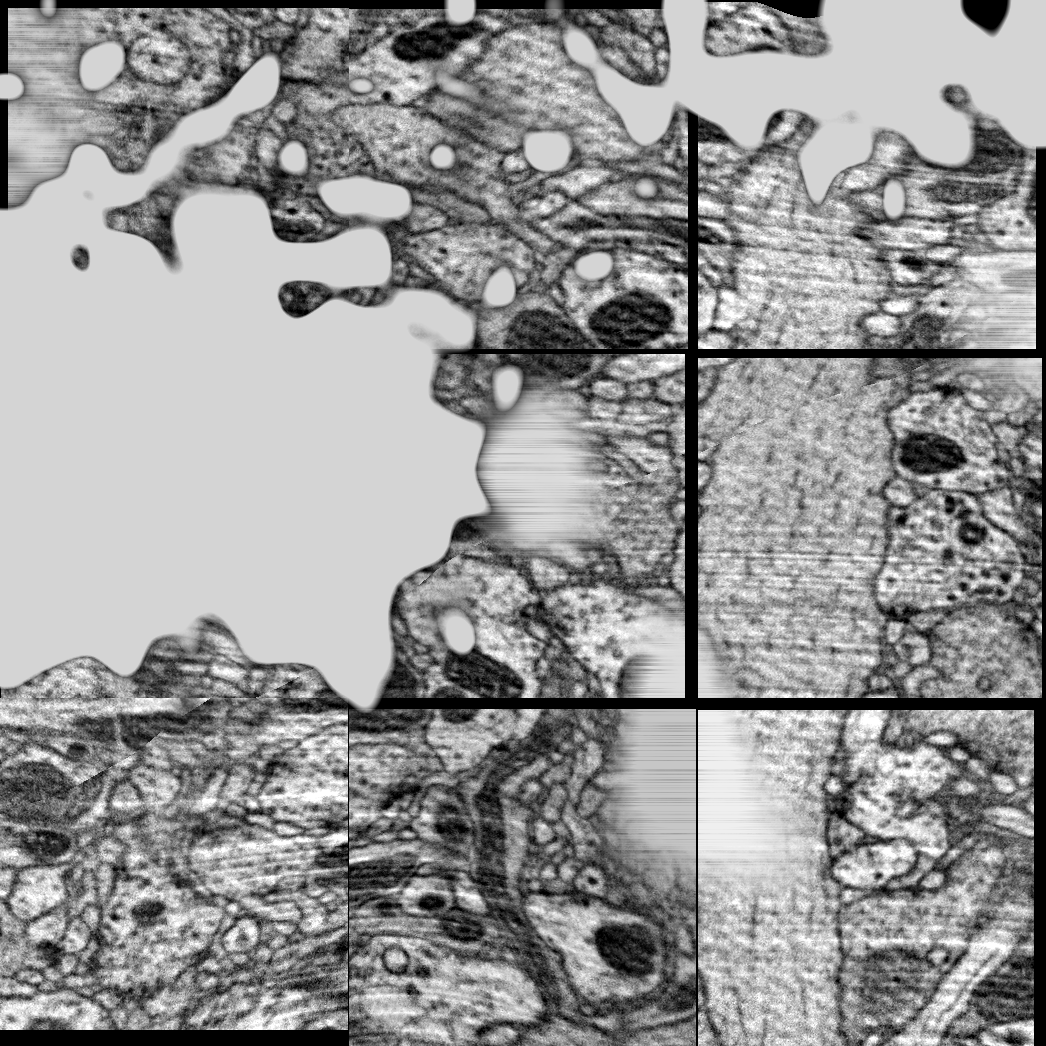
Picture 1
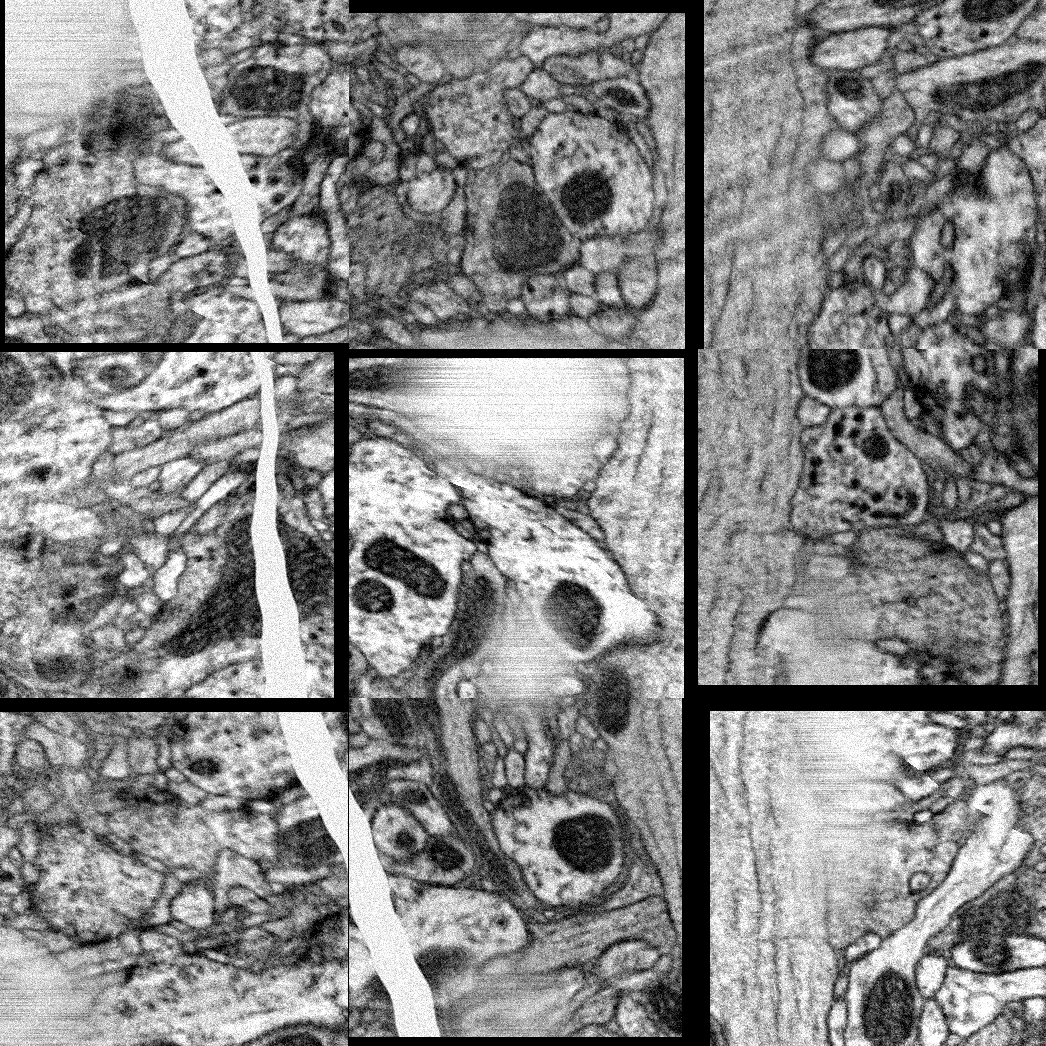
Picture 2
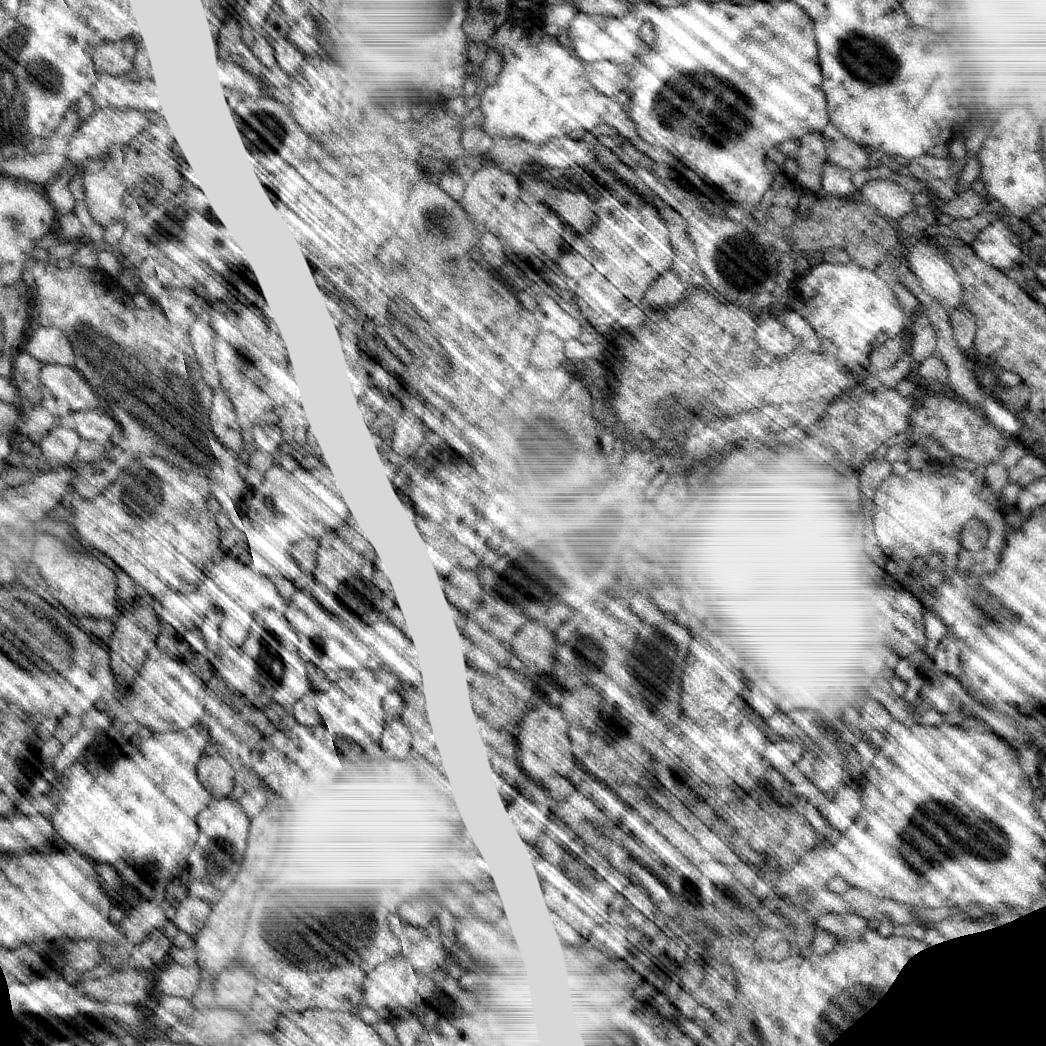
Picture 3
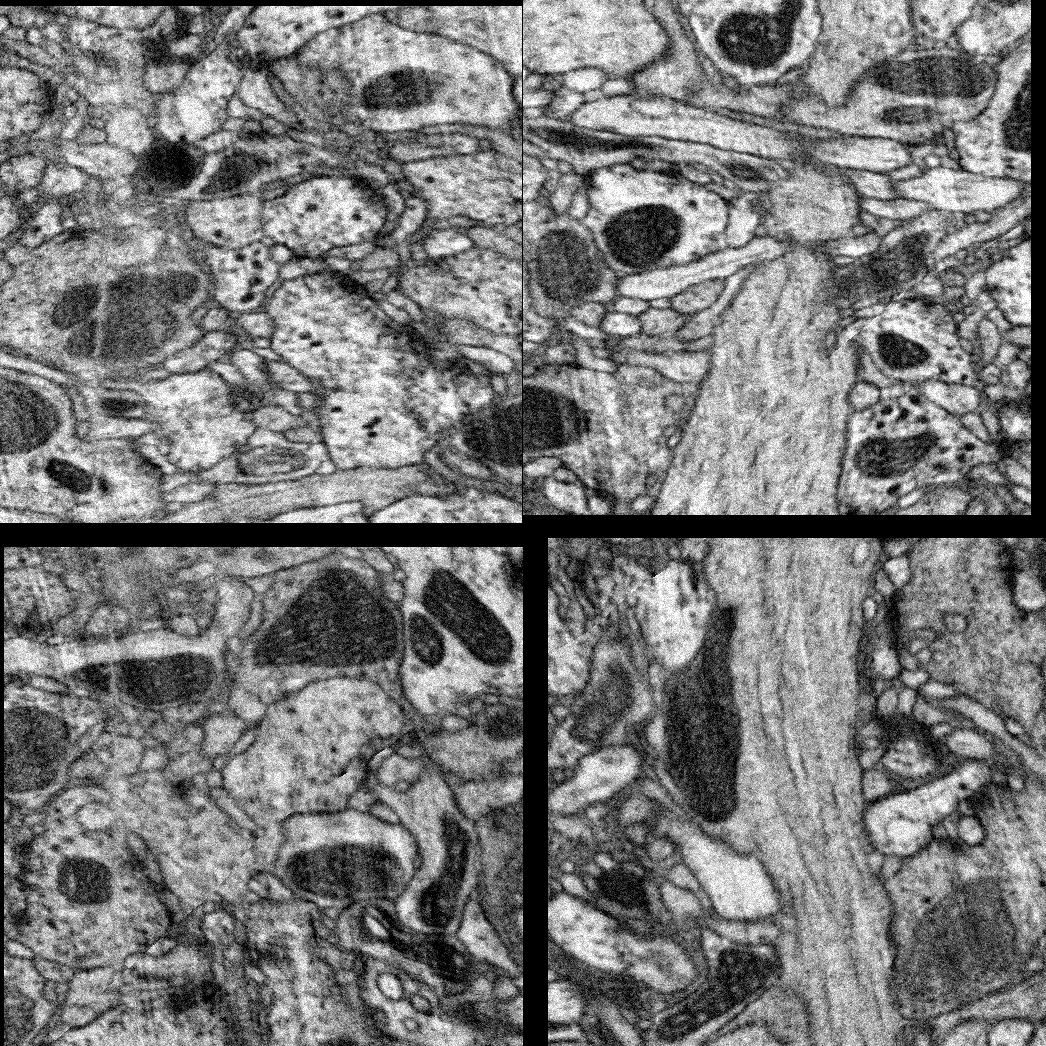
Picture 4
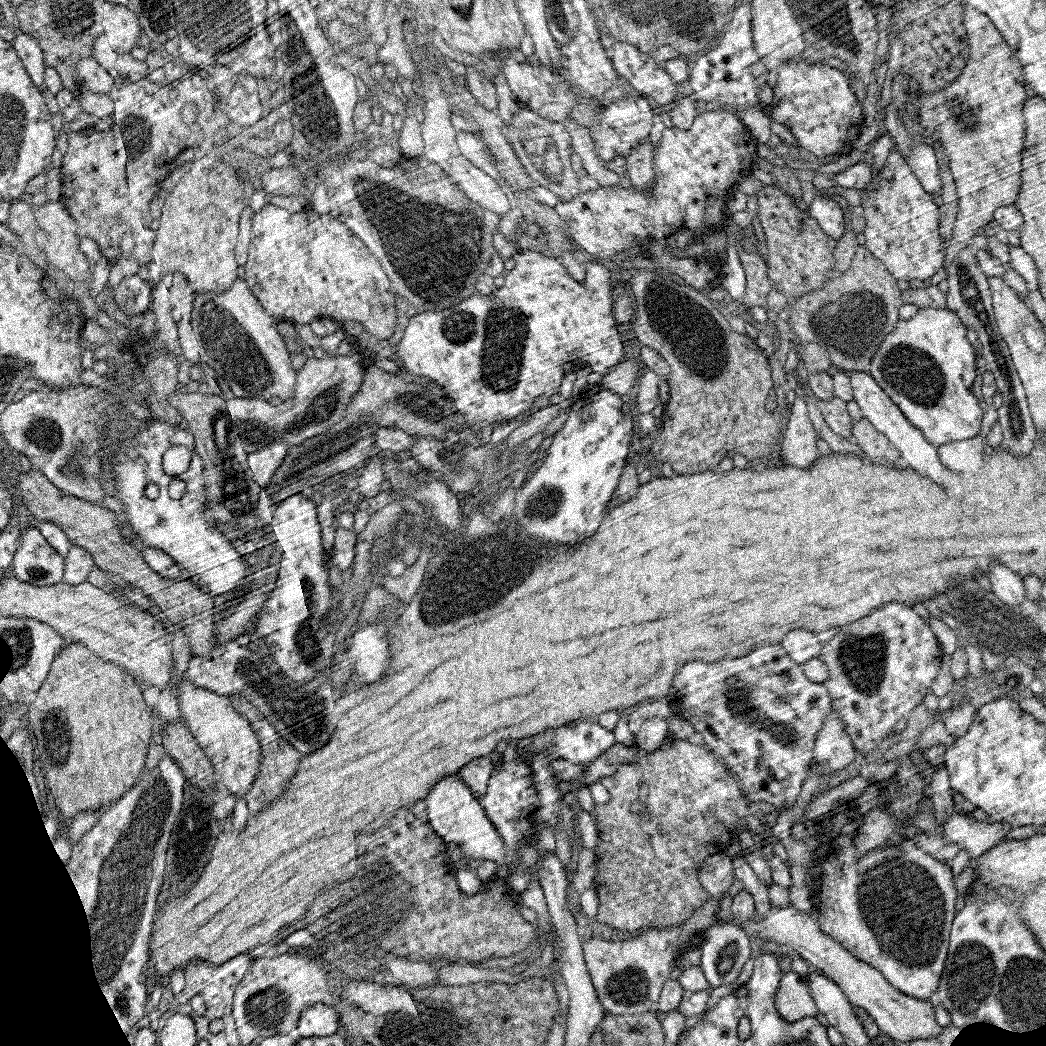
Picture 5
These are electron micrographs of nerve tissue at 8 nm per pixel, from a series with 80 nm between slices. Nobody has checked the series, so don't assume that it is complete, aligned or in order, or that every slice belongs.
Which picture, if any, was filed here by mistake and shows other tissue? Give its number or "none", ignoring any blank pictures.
3

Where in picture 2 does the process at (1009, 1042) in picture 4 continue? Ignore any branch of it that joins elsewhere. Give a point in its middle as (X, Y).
(930, 973)

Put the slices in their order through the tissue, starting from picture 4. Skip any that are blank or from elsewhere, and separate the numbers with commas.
4, 5, 1, 2

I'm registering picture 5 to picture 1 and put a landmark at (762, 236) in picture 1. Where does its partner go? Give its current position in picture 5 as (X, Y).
(1039, 453)

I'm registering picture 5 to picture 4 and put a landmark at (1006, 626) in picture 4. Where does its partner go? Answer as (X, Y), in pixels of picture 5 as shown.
(670, 868)

